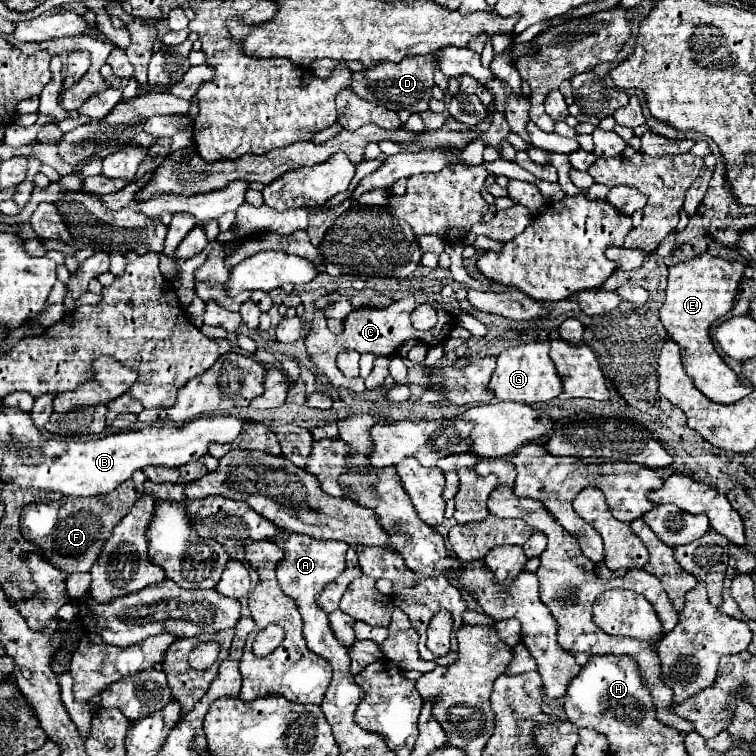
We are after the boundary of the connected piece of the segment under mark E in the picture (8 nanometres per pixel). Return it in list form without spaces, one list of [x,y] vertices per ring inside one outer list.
[[[710,253],[696,255],[670,269],[666,299],[660,307],[660,321],[664,323],[668,335],[680,345],[682,365],[686,373],[694,379],[694,385],[700,393],[704,393],[710,401],[722,405],[732,405],[754,391],[752,385],[738,381],[738,375],[722,361],[710,339],[710,325],[714,319],[726,315],[732,309],[742,275],[744,267],[738,261],[726,261],[712,257]]]

